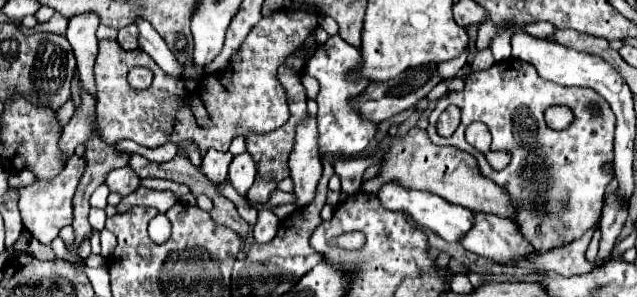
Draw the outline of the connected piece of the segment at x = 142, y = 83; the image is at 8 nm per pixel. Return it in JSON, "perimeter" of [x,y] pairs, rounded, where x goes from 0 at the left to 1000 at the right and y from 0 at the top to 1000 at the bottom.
{"perimeter":[[[212,226],[209,239],[203,239],[203,279],[209,279],[209,293],[215,293],[215,300],[234,293],[237,266],[240,266],[240,253],[228,226]]]}

